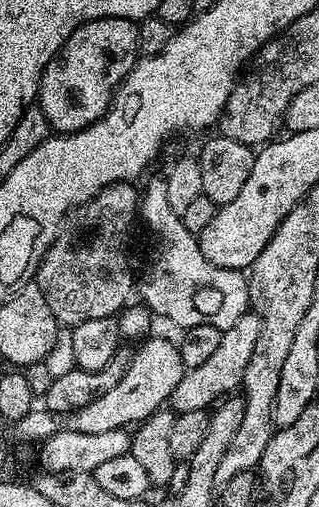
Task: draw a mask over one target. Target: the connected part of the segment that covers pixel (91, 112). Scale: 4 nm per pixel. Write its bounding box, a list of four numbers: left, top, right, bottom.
[39,18,139,133]

